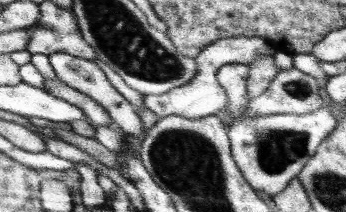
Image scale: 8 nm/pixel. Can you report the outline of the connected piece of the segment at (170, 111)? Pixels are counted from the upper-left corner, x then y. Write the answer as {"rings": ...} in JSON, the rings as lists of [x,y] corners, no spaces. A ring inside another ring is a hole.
{"rings":[[[235,36],[225,40],[214,41],[213,44],[206,45],[194,57],[196,63],[195,77],[187,84],[167,91],[167,93],[143,94],[143,101],[147,103],[147,109],[153,111],[158,118],[165,118],[177,115],[185,118],[203,118],[211,115],[219,115],[227,106],[227,94],[225,89],[219,85],[216,78],[217,70],[225,64],[232,64],[236,61],[251,61],[264,55],[274,55],[278,48],[262,37]]]}

